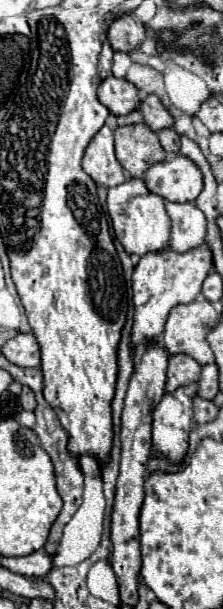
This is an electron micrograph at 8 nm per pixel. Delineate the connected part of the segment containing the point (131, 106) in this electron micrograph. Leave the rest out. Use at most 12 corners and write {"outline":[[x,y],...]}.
{"outline":[[107,76],[97,96],[115,116],[139,106],[137,88]]}

